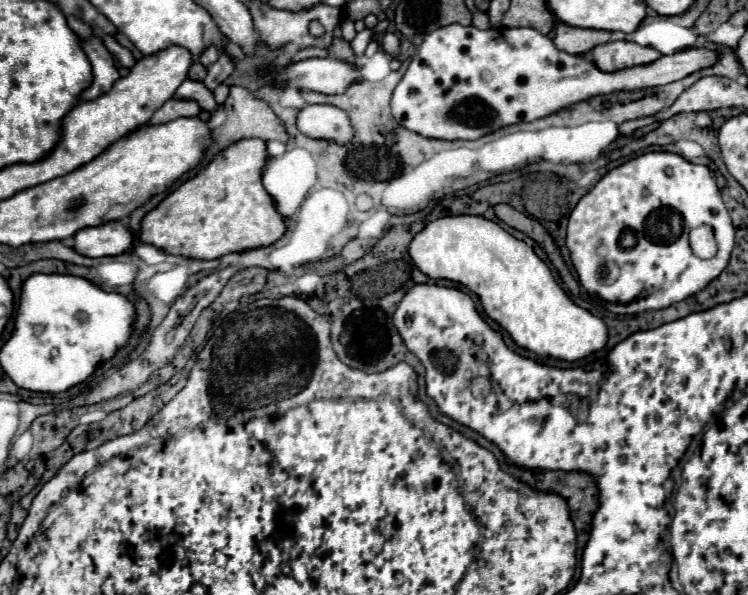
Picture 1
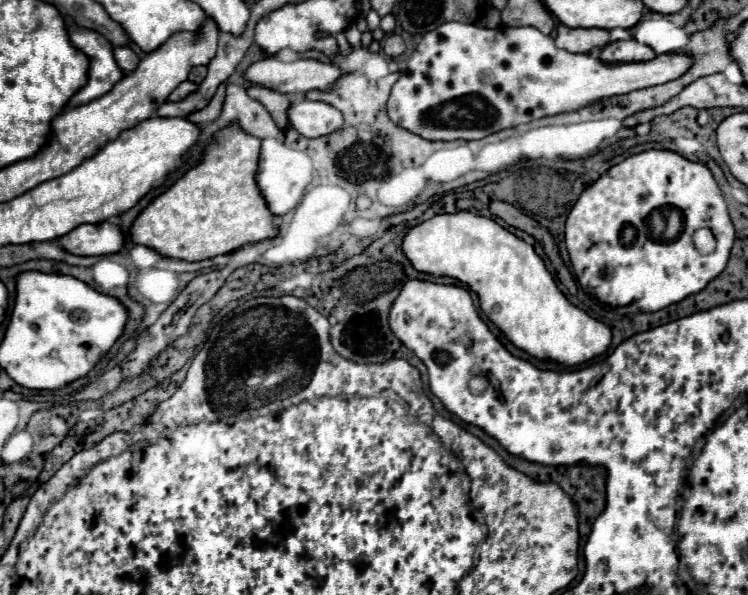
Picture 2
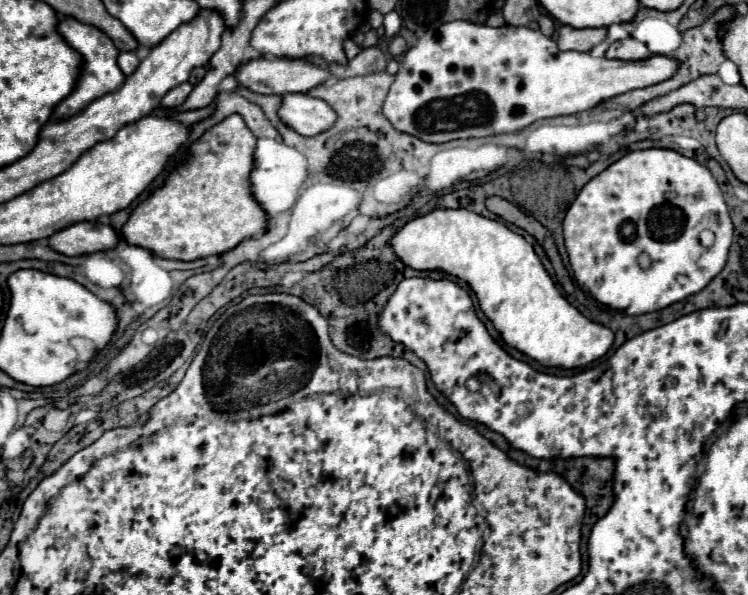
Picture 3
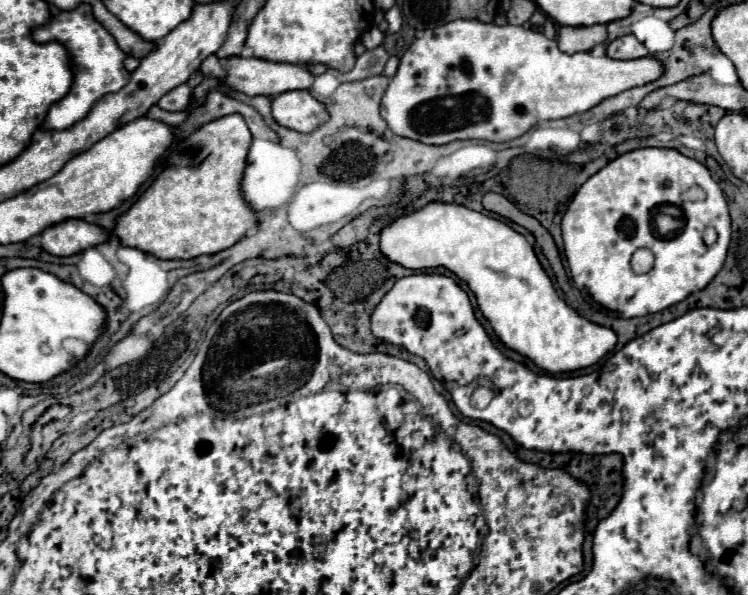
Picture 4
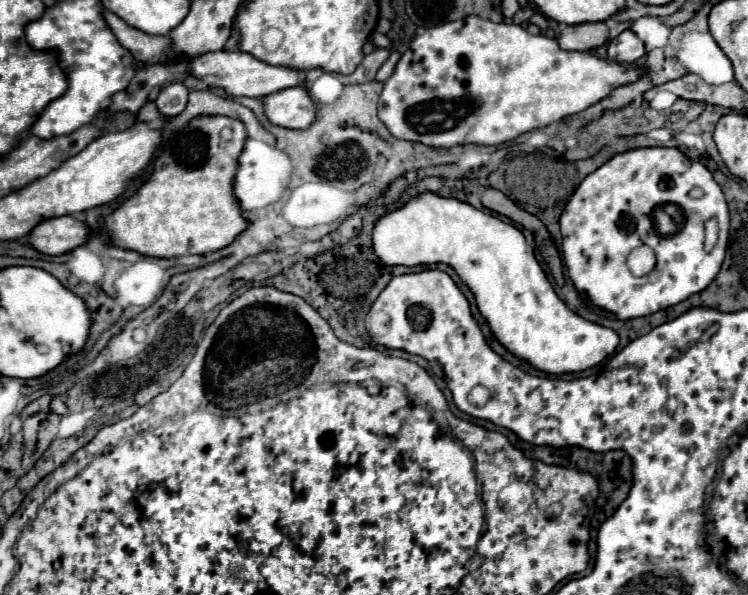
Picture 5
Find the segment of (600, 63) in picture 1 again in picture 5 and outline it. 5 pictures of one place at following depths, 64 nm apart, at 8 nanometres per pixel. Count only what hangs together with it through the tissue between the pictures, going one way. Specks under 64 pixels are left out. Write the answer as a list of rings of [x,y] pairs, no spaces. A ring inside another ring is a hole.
[[[624,30],[608,44],[608,58],[620,64],[632,64],[646,54],[644,44],[632,30]]]

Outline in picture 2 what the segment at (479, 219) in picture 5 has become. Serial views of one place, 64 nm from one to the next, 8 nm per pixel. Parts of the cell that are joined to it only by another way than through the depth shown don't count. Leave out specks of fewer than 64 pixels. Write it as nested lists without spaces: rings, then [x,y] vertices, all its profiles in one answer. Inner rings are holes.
[[[472,212],[436,214],[434,218],[408,228],[402,238],[402,252],[418,272],[450,276],[468,284],[470,290],[478,294],[484,314],[502,330],[502,334],[516,348],[528,352],[538,360],[554,360],[564,366],[578,366],[582,362],[592,360],[594,356],[604,354],[612,342],[612,332],[606,324],[590,318],[584,310],[572,306],[566,300],[566,296],[558,290],[554,278],[546,270],[542,258],[534,252],[534,248],[490,218]]]

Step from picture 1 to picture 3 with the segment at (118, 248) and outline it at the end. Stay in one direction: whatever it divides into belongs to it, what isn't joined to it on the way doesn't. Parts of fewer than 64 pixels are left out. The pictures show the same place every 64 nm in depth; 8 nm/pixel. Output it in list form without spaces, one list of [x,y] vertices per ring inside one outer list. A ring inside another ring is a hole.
[[[80,222],[56,232],[48,238],[52,250],[64,256],[86,256],[92,252],[112,250],[118,242],[116,232],[108,224],[100,222]]]

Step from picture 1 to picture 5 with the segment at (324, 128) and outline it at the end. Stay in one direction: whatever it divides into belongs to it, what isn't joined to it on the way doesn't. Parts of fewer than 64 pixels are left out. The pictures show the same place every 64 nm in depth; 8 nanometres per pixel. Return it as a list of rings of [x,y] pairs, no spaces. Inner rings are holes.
[[[292,86],[280,92],[268,94],[262,98],[264,114],[270,124],[284,126],[284,128],[308,128],[316,118],[316,106],[310,100],[306,88]]]

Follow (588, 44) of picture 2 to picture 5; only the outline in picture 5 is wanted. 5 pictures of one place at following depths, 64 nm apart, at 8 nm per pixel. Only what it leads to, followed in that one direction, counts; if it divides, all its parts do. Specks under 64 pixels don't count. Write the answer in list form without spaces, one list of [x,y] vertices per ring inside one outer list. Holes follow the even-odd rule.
[[[586,22],[576,26],[560,26],[558,44],[562,50],[594,50],[608,42],[608,26],[604,22]]]

